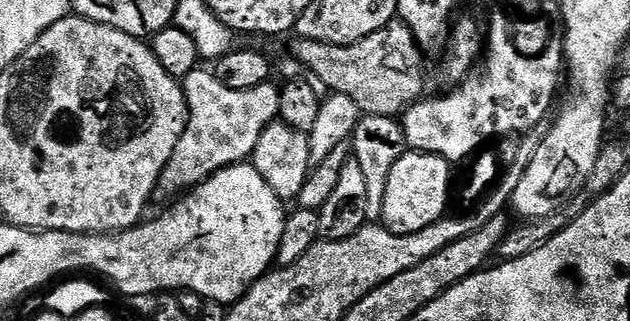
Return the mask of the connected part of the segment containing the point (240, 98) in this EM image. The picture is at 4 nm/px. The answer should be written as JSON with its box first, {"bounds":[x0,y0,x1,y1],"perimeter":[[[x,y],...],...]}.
{"bounds":[159,69,281,196],"perimeter":[[[196,69],[183,79],[183,86],[189,119],[185,123],[185,132],[179,145],[175,145],[175,153],[171,153],[171,161],[167,161],[161,174],[159,191],[160,194],[165,195],[176,196],[178,193],[188,192],[198,183],[210,179],[216,171],[222,171],[224,167],[232,167],[234,163],[246,162],[252,156],[255,145],[259,145],[259,137],[263,137],[263,129],[267,129],[270,123],[278,118],[281,92],[276,82],[270,81],[246,91],[227,89],[227,85],[218,81],[212,70]]]}

